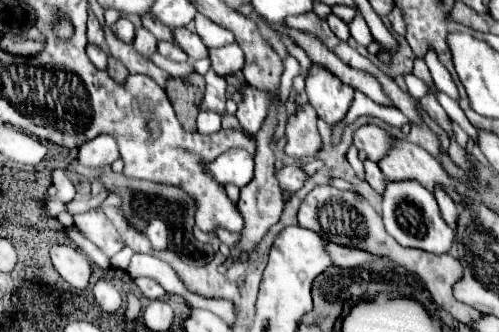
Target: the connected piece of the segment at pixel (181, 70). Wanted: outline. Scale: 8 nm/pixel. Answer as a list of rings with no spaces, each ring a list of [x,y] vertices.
[[[158,52],[156,54],[152,54],[148,60],[152,60],[156,66],[160,66],[160,68],[164,68],[164,70],[168,70],[170,74],[174,74],[174,76],[188,76],[190,72],[194,72],[194,66],[190,64],[190,62],[184,62],[184,64],[176,64],[176,62],[170,62],[168,58],[162,58]]]

